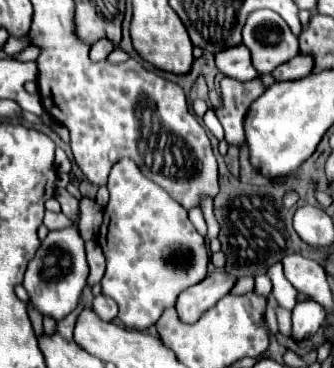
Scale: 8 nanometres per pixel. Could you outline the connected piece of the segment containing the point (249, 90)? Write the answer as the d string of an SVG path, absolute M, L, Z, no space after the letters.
M261 76L249 80L249 82L237 82L233 78L221 80L221 104L215 108L215 114L225 128L225 140L227 144L233 144L237 148L245 146L245 130L243 130L243 118L251 102L259 98L267 86L263 84Z

